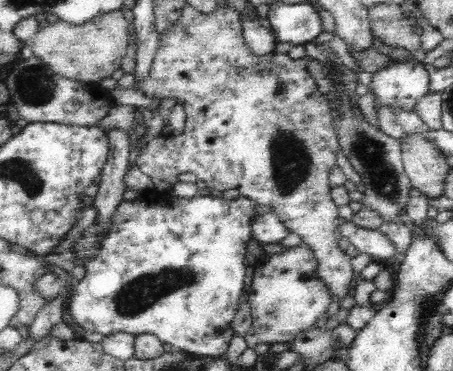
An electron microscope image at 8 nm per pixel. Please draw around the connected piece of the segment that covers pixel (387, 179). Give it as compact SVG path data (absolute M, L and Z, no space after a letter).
M333 48L332 51L334 51L334 57L330 61L320 63L320 73L324 79L332 81L330 93L324 93L323 98L325 105L328 106L331 124L337 135L340 155L348 159L348 163L352 165L352 169L356 171L356 175L364 184L361 201L363 207L375 211L384 224L402 223L404 213L410 205L410 199L412 199L410 193L414 187L403 166L399 141L388 135L388 132L384 132L382 128L378 129L366 117L366 113L362 113L362 105L360 105L356 90L350 93L342 81L346 67L340 61L338 51Z

